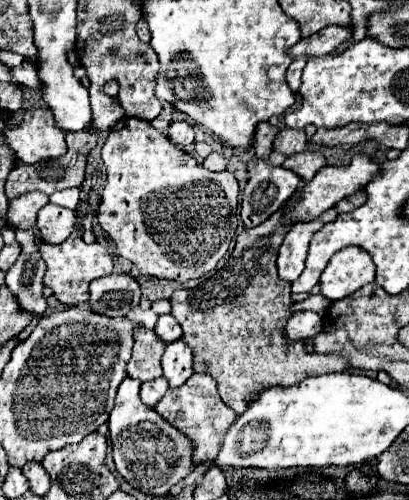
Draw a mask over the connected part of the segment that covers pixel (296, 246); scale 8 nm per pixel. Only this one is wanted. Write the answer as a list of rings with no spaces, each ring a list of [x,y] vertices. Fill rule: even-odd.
[[[329,209],[317,219],[315,223],[299,223],[299,227],[291,227],[291,231],[285,235],[279,255],[277,255],[277,273],[283,281],[295,281],[303,269],[305,269],[305,259],[309,251],[309,243],[313,235],[329,221],[337,219],[337,209]]]

